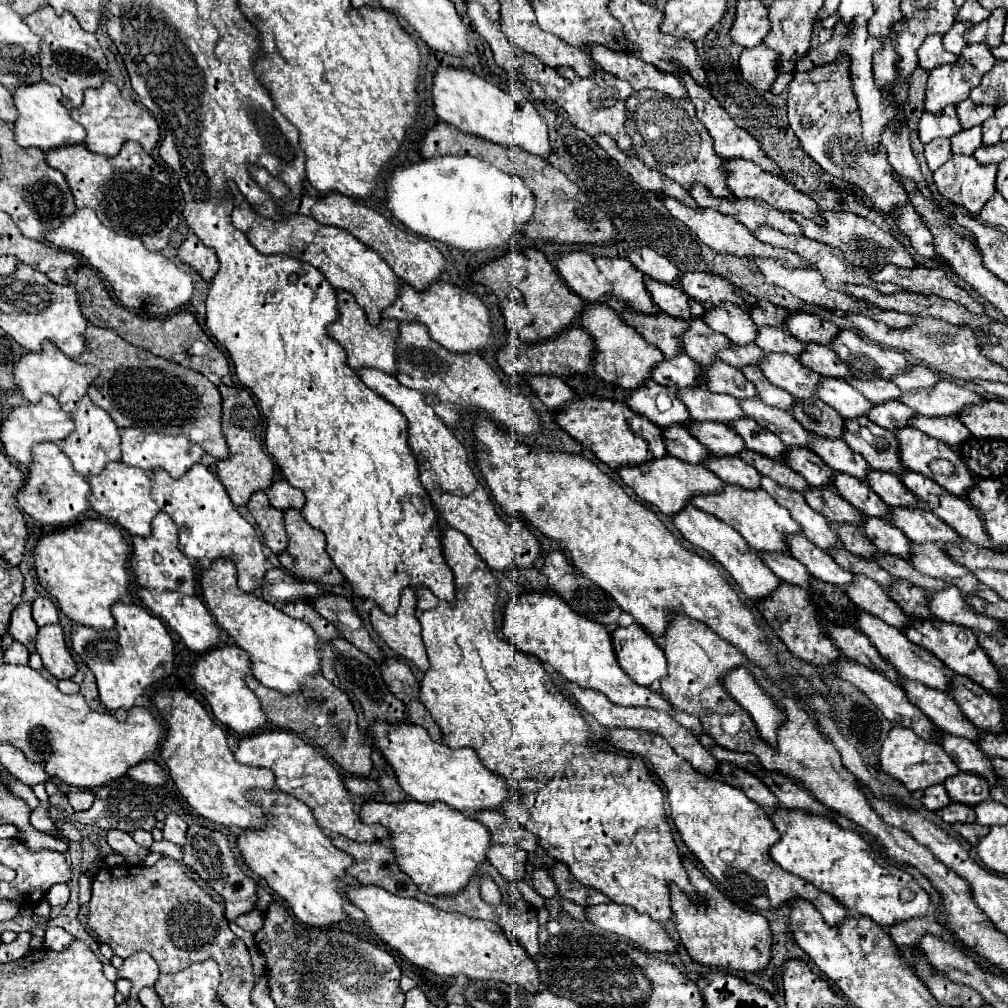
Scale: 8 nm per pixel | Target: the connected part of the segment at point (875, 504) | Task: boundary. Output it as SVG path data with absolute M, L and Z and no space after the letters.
M836 472L834 486L838 488L840 496L848 500L854 508L858 508L864 516L868 518L888 518L890 516L892 508L888 504L882 504L882 500L878 500L878 496L870 492L870 486L866 482Z

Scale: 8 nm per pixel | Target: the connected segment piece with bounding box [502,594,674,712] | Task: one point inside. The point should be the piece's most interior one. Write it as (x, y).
(541, 625)

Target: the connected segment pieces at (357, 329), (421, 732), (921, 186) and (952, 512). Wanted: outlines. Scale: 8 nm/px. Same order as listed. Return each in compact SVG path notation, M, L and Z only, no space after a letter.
M338 292L338 308L340 308L340 318L332 324L330 336L334 336L334 340L338 340L344 346L344 350L348 352L348 366L352 370L376 368L376 370L382 370L382 372L394 376L398 372L398 360L396 360L398 322L382 320L378 326L370 326L364 310L356 304L354 296L348 292Z
M374 722L372 732L374 744L394 768L402 790L418 802L444 802L454 810L474 814L480 810L500 810L506 800L518 796L516 792L510 792L510 786L502 776L482 766L480 758L472 748L448 748L446 744L438 744L430 740L430 734L422 726L390 726Z
M904 126L902 132L894 132L890 128L884 130L882 134L882 144L888 152L888 162L890 166L904 178L910 178L916 182L916 188L926 196L926 198L934 198L924 182L924 176L920 172L920 166L912 154L910 148L910 140L908 140L908 128Z
M906 472L902 476L902 482L908 490L916 494L918 500L924 502L926 508L936 512L964 540L970 540L972 544L990 546L990 536L986 536L982 518L978 516L978 512L974 512L974 508L970 508L970 504L966 504L966 498L946 492L940 484L918 472Z

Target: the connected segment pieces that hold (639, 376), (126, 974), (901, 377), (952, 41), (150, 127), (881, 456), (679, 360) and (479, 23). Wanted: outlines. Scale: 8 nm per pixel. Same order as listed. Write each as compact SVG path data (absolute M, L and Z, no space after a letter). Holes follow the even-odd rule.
M586 304L584 314L580 318L580 324L588 328L596 342L596 360L594 360L594 372L610 384L616 384L624 390L636 390L640 388L646 380L650 380L650 368L658 364L658 360L664 360L662 352L654 348L652 344L646 344L638 336L636 328L630 328L622 316L618 316L610 306L606 304Z
M136 952L124 960L124 964L118 968L118 974L132 982L130 996L137 999L140 988L154 986L160 970L148 952Z
M914 364L910 372L898 374L892 378L892 382L896 382L902 392L930 390L930 388L934 388L934 384L938 384L938 380L940 380L940 376L922 364Z
M954 22L954 26L950 28L950 32L944 34L944 48L946 48L948 52L952 52L952 54L956 54L956 56L962 52L962 48L966 46L962 34L964 34L964 30L966 30L968 26L970 26L970 24L966 24L966 22Z
M104 82L102 88L98 90L92 90L92 88L86 90L84 104L78 110L70 110L70 116L74 116L74 120L86 128L88 132L88 138L84 142L86 148L90 152L104 154L110 158L116 156L116 152L120 152L122 144L128 140L138 142L148 154L158 146L158 140L160 140L160 128L154 116L150 116L148 110L138 106L134 100L124 98L118 86L114 86L112 82Z
M860 416L856 420L846 420L844 424L844 442L858 452L870 468L878 468L880 472L894 472L902 476L900 472L906 472L902 468L902 460L898 456L898 438L894 432L880 428L878 424L872 424L868 416ZM860 428L868 428L872 434L872 440L862 438Z
M678 354L672 360L664 360L660 362L654 372L652 372L652 380L658 382L660 386L668 386L672 390L680 390L680 388L702 388L702 366L696 364L694 360L690 360L690 356L686 354Z
M468 4L468 18L476 24L478 34L490 44L498 66L506 68L508 72L520 72L538 84L552 84L556 88L566 88L570 84L570 80L560 76L554 68L546 68L538 58L530 56L530 52L512 44L502 32L502 24L492 22L480 4Z

